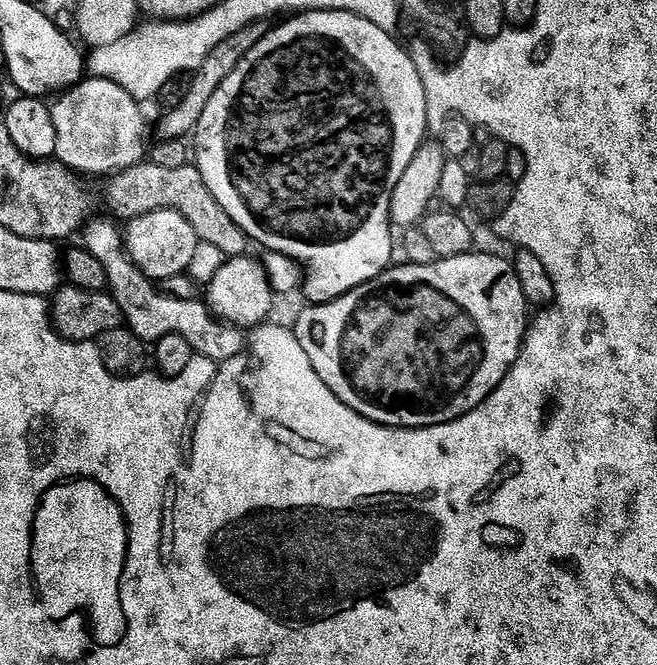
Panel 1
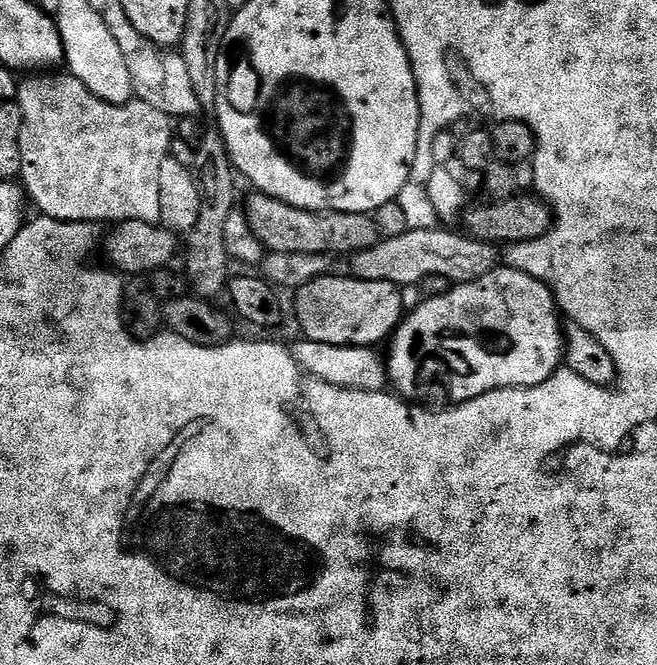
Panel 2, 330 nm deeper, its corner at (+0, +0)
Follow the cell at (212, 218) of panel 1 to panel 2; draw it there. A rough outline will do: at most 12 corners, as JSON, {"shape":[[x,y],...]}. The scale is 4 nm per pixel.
{"shape":[[253,191],[268,252],[351,257],[381,240],[367,212],[311,212]]}

